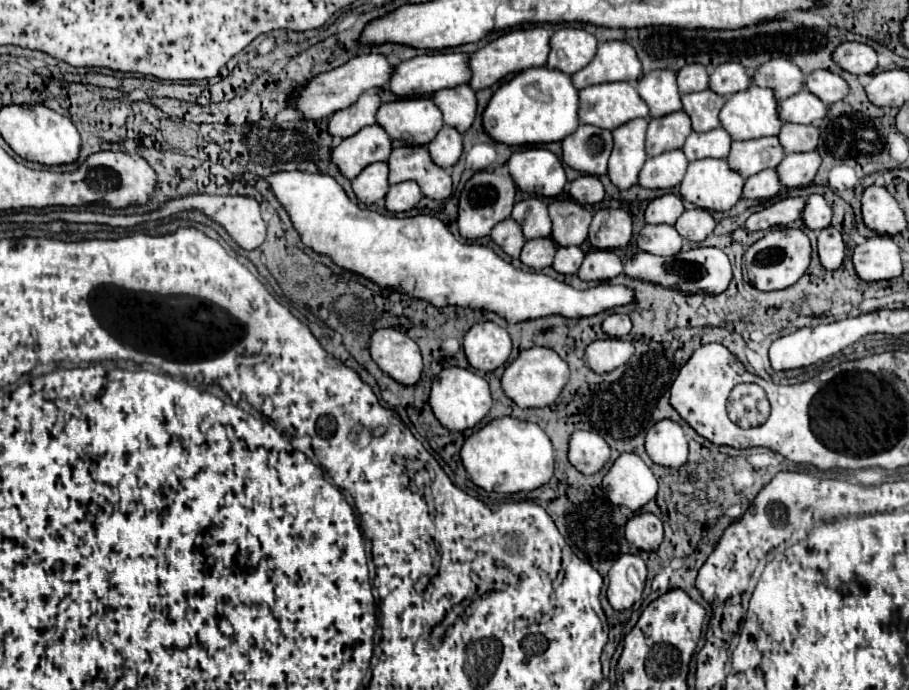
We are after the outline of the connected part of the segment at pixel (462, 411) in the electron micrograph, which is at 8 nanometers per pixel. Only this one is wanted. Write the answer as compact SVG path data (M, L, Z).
M448 367L442 369L442 373L434 379L432 383L432 393L430 393L430 407L436 415L436 419L450 431L464 431L480 423L486 413L492 407L492 395L486 379L480 375L462 369L462 367Z

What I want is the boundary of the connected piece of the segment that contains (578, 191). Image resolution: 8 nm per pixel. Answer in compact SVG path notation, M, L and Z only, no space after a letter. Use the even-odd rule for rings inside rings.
M580 175L568 185L568 195L582 205L594 205L604 199L604 187L598 181L598 177Z

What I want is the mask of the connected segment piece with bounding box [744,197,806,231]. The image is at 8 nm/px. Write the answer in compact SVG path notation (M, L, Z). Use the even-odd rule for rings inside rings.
M788 197L788 199L776 201L770 207L752 213L746 219L744 227L748 231L760 231L760 229L776 227L776 225L788 225L788 223L800 219L804 205L806 205L806 201L802 197Z

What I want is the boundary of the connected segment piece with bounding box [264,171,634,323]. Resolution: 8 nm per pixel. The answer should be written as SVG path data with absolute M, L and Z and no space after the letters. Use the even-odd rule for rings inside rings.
M278 171L264 177L270 183L270 191L276 195L278 203L290 215L294 229L298 231L302 243L320 255L328 255L338 267L356 273L380 287L394 289L414 299L422 299L432 303L434 307L470 307L470 309L484 309L494 311L504 317L508 323L520 323L528 319L548 317L548 315L562 315L562 317L590 317L600 311L626 305L634 299L634 291L622 285L598 285L594 289L578 291L566 283L560 283L544 273L522 271L500 259L490 247L472 245L458 241L446 225L432 217L432 215L414 215L414 217L386 217L374 211L368 211L348 199L344 189L330 177L320 173L306 173L306 171Z

